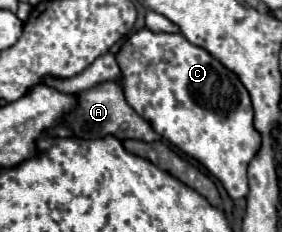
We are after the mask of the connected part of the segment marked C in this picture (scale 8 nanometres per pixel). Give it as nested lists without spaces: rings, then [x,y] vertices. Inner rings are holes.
[[[147,26],[133,32],[117,52],[117,64],[121,68],[121,86],[129,106],[147,120],[157,134],[169,140],[187,156],[199,160],[215,178],[221,180],[227,194],[235,198],[247,196],[247,164],[259,150],[259,134],[253,128],[253,106],[249,92],[219,60],[207,50],[193,46],[183,34],[151,32]]]

